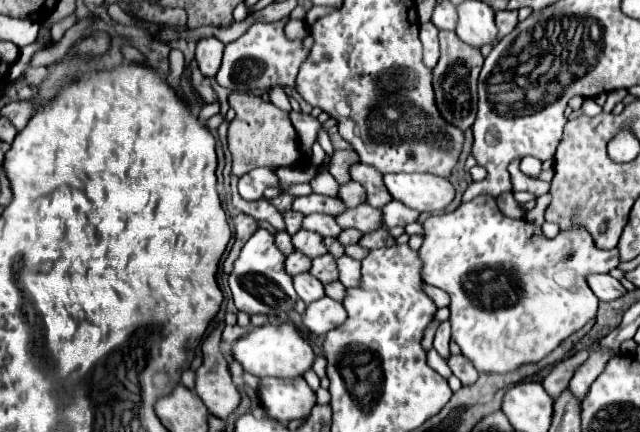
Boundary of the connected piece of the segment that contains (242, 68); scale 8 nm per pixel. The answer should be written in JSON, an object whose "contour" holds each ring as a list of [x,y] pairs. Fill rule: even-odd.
{"contour":[[[288,16],[278,22],[256,22],[248,28],[244,36],[226,44],[224,60],[216,74],[216,82],[234,92],[254,92],[254,90],[270,90],[274,86],[296,90],[296,76],[300,66],[306,62],[310,50],[302,46],[302,40],[290,40],[284,34],[284,26],[288,24]]]}

